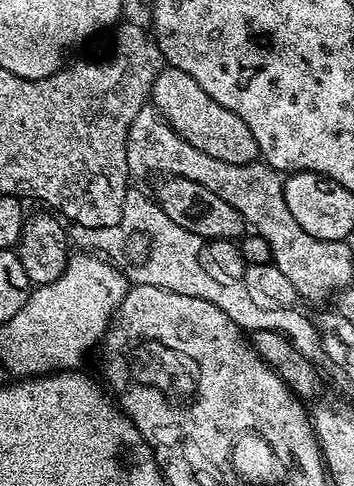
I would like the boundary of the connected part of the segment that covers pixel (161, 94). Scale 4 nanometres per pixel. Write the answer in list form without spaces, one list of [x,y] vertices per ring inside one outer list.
[[[171,67],[161,69],[160,74],[154,79],[152,84],[151,104],[156,110],[166,118],[170,127],[186,139],[186,143],[198,147],[198,151],[206,151],[213,159],[222,159],[222,163],[238,163],[245,165],[260,157],[260,148],[251,133],[250,127],[242,123],[234,111],[228,111],[222,107],[215,99],[210,99],[202,87],[198,87],[198,82],[186,71],[178,71]]]

